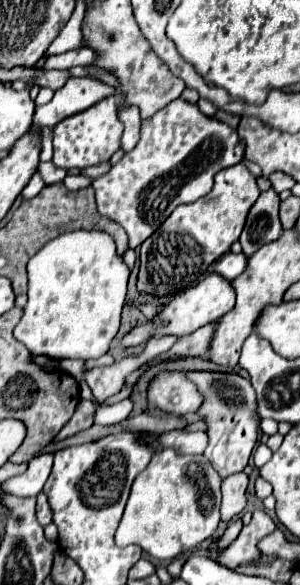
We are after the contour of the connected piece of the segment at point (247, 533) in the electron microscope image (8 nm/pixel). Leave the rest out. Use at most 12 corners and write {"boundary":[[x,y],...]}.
{"boundary":[[268,513],[252,521],[226,549],[212,539],[208,553],[228,569],[262,559],[258,543],[276,529]]}

